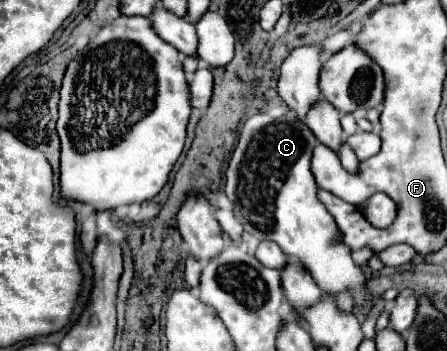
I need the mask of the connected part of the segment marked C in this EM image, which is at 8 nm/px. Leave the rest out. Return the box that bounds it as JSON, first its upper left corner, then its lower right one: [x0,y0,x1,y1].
[226,114,366,308]

